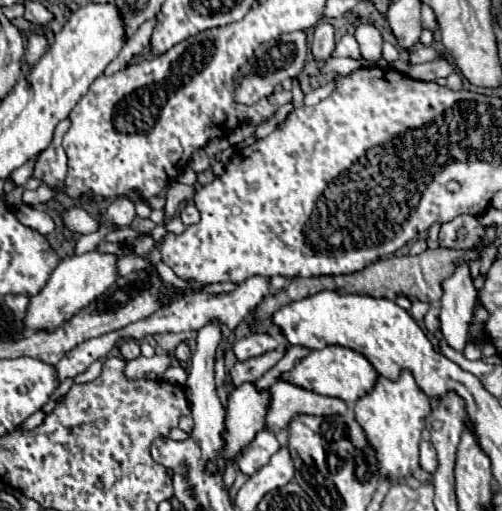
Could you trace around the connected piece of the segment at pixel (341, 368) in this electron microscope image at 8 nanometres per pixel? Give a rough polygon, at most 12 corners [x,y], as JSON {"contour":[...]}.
{"contour":[[310,350],[280,374],[310,392],[356,402],[376,380],[358,352]]}

